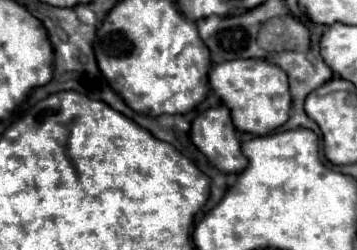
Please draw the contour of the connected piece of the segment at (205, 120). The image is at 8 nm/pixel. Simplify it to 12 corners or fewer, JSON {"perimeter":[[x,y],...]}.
{"perimeter":[[227,107],[195,117],[191,141],[223,173],[247,167]]}

